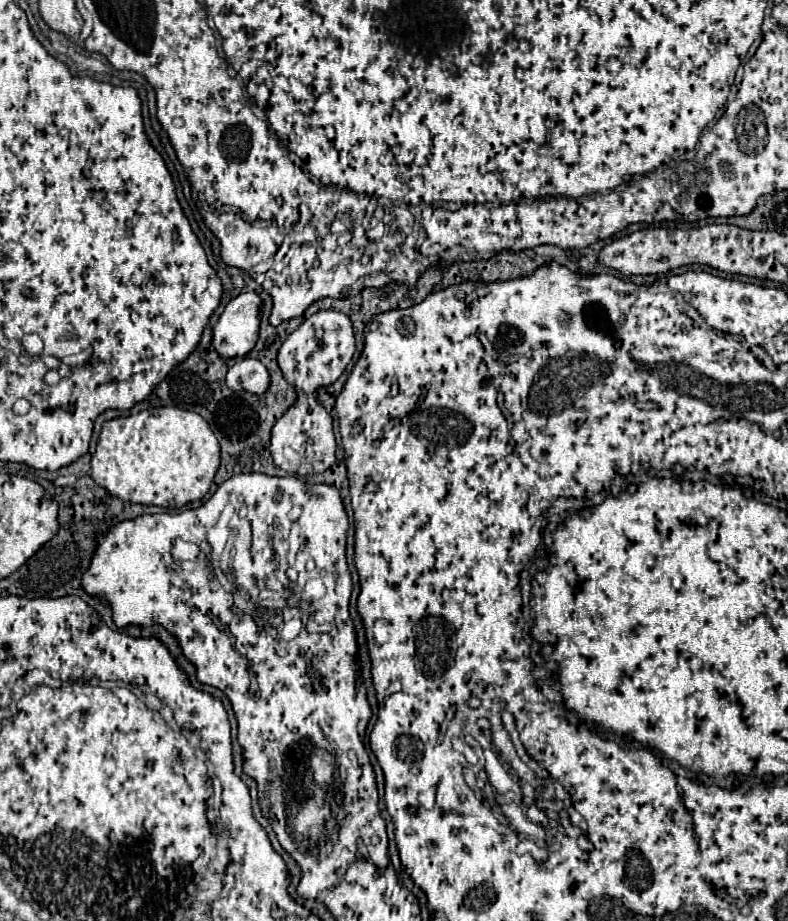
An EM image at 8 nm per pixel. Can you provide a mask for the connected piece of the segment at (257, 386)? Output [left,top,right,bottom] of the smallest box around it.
[226,358,270,396]

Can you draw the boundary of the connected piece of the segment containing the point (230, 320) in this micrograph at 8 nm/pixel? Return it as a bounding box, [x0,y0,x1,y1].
[212,292,262,360]

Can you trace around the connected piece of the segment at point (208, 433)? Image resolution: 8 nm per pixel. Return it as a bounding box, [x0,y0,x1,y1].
[90,406,220,508]

